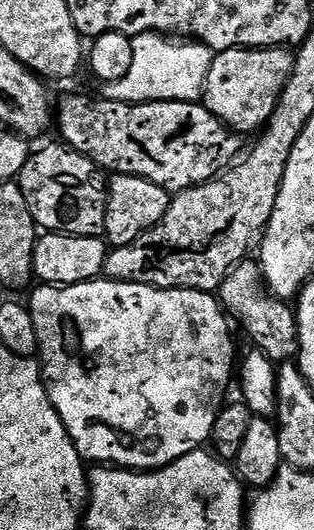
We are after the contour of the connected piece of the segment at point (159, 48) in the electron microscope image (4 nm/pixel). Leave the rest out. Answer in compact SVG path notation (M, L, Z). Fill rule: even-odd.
M156 32L133 38L133 63L123 83L127 102L196 102L202 97L214 51L196 40L170 40Z

